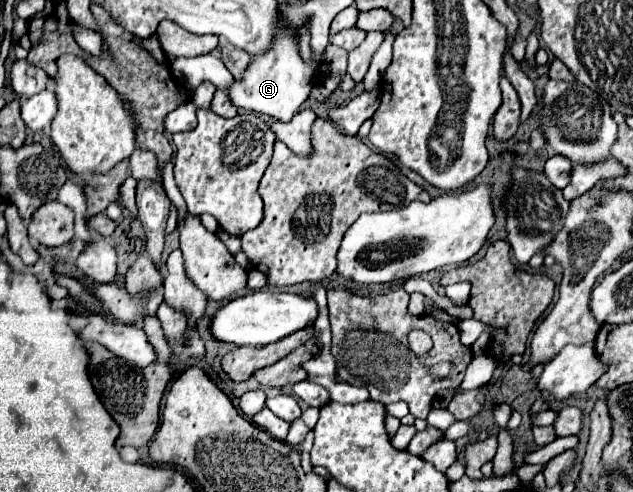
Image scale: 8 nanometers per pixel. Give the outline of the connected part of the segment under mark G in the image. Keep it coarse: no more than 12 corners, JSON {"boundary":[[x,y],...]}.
{"boundary":[[292,30],[252,60],[228,96],[238,108],[292,120],[316,70]]}

